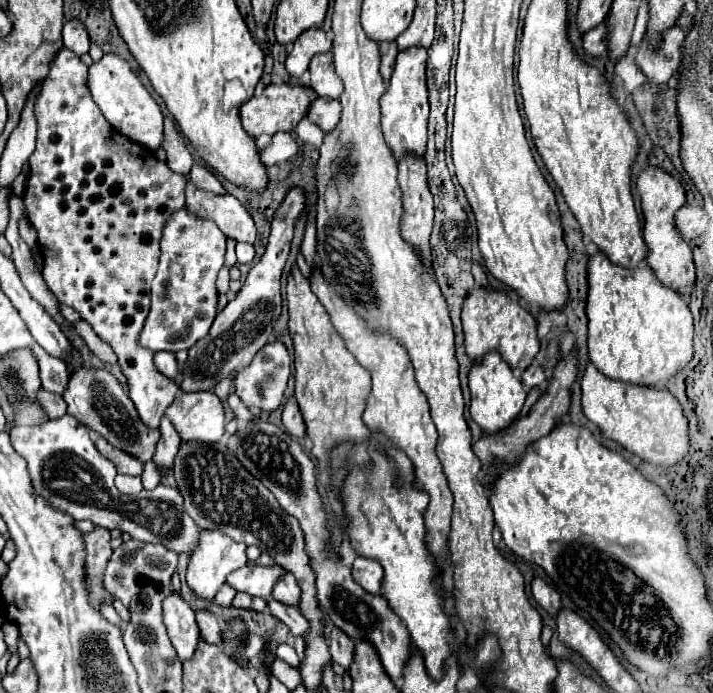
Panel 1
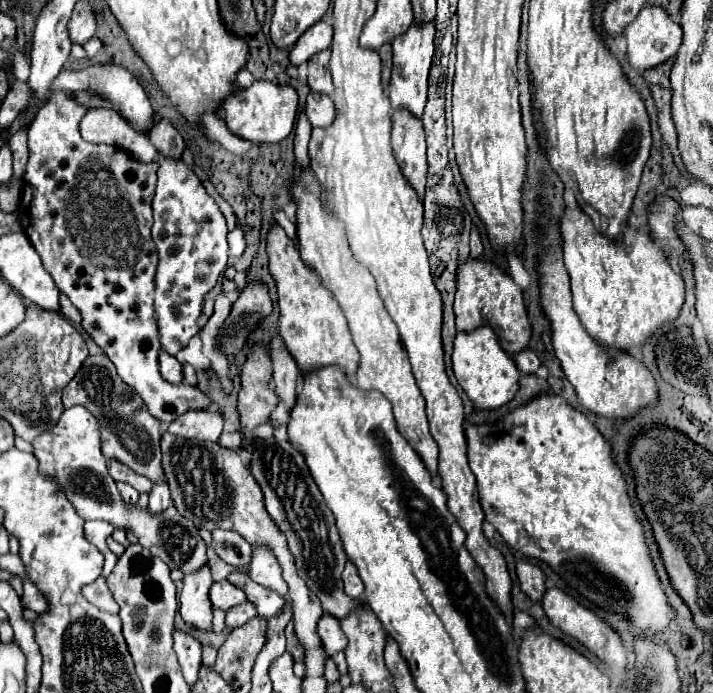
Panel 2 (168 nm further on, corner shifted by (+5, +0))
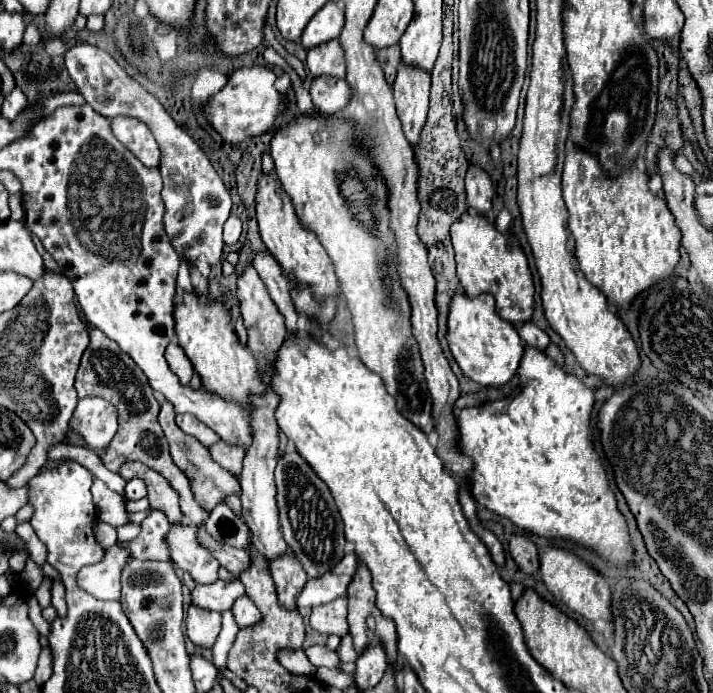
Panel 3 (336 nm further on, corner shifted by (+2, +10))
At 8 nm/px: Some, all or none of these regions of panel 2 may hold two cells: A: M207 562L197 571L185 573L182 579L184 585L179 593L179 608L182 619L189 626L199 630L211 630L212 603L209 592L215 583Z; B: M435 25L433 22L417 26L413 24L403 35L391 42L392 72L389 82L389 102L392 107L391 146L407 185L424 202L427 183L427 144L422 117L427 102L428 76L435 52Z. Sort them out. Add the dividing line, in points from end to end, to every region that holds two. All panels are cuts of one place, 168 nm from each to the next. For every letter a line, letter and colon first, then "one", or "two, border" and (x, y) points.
A: one
B: two, border (393, 110), (404, 109), (421, 120)

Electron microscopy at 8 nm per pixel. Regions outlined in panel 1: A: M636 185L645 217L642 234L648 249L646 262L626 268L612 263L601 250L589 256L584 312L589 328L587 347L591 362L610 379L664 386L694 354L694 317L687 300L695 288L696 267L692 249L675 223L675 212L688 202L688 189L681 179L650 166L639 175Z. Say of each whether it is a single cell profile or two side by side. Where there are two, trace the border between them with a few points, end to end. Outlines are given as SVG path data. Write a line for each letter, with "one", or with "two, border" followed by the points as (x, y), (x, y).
A: two, border (645, 263), (662, 283), (671, 286), (687, 299)

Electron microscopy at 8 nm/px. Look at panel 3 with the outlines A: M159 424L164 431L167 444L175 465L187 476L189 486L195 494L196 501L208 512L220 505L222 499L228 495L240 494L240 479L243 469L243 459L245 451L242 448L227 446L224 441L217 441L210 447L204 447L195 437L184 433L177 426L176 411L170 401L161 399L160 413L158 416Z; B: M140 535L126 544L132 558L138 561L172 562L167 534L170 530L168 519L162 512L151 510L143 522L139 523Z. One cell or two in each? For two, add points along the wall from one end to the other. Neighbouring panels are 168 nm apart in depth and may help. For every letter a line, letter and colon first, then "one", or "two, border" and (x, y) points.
A: two, border (208, 448), (207, 451), (210, 457), (239, 480)
B: one

